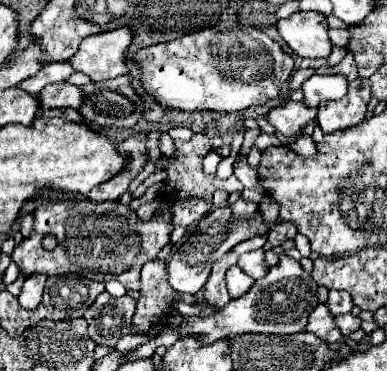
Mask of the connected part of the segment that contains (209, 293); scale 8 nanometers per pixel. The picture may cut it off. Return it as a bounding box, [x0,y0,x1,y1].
[202,236,264,308]

